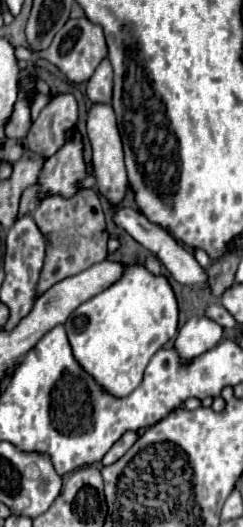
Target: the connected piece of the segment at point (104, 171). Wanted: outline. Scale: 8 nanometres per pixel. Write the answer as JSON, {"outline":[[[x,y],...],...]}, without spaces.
{"outline":[[[93,105],[87,117],[87,137],[91,141],[93,149],[93,169],[95,169],[95,179],[97,179],[97,191],[99,195],[113,207],[117,207],[127,191],[127,173],[125,173],[125,163],[123,163],[123,147],[121,147],[121,137],[115,121],[115,113],[111,105]]]}

